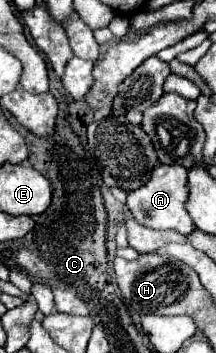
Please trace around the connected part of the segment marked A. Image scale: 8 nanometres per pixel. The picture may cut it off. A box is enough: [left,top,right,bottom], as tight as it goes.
[128,165,194,235]

